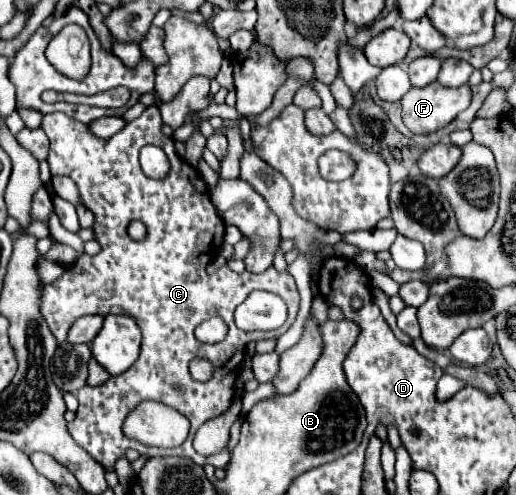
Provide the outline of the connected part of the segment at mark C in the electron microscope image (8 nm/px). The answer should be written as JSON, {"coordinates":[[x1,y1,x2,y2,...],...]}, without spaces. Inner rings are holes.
{"coordinates":[[157,106,145,108,145,112,137,120,129,122,109,140,93,136,85,128,85,124,61,112,45,114,41,128,51,142,47,156,51,174,69,176,75,180,85,208,95,214,95,240,101,246,99,254,81,256,73,266,65,268,65,274,57,282,43,286,41,314,47,320,57,342,65,342,73,322,87,314,127,314,135,318,137,326,143,332,141,356,127,372,123,372,121,376,111,376,101,386,85,386,77,392,79,410,75,414,75,420,67,424,69,434,107,470,113,470,115,460,121,458,127,448,135,448,145,456,187,456,201,466,213,464,215,468,225,468,229,462,229,452,223,450,215,456,201,456,193,450,193,436,201,424,215,416,221,416,231,406,237,380,231,376,243,362,247,342,279,338,293,324,299,312,299,292,293,276,289,272,279,274,275,268,269,268,265,274,249,274,247,284,239,284,239,274,205,272,205,266,211,262,211,258,215,258,215,252,221,250,225,224,221,222,221,218,217,218,213,204,209,202,209,194,205,192,207,186,199,172,175,154,173,140,161,132,161,114],[145,144,155,144,163,148,163,152,167,152,167,158,171,162,171,172,167,178,147,178,139,168,139,150],[133,220,141,220,147,226,147,238,141,242,129,240,127,236,127,226],[253,290,273,292,287,304,289,316,279,330,253,334,243,332,235,326,233,312,239,302,243,302],[211,316,219,316,229,326,225,342,205,344,195,338,195,328],[193,358,205,358,213,362,213,380,201,384,191,378,189,362],[143,400,163,402,187,416,187,420,191,422,191,432,179,448,151,448,121,434,123,420]]}

